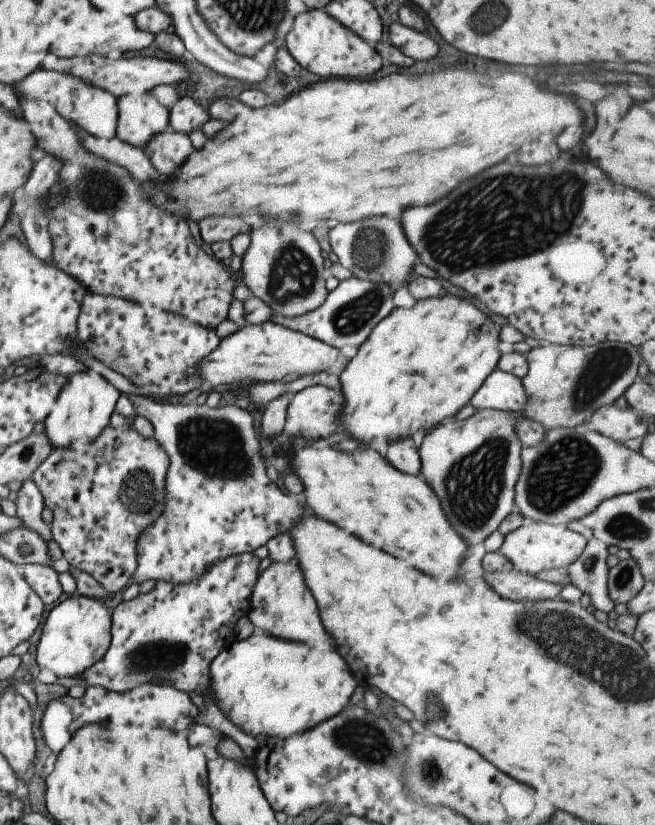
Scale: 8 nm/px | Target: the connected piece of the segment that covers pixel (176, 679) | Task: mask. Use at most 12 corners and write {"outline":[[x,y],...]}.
{"outline":[[261,561],[157,582],[112,613],[76,678],[207,697],[210,663],[249,613]]}

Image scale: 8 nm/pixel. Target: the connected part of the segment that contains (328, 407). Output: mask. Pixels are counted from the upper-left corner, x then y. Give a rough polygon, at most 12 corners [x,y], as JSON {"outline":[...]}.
{"outline":[[328,386],[298,392],[286,432],[306,440],[338,430],[342,394]]}

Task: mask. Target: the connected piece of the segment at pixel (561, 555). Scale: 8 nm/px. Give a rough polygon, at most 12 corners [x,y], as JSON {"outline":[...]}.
{"outline":[[525,519],[499,549],[518,572],[569,568],[587,545],[566,525]]}

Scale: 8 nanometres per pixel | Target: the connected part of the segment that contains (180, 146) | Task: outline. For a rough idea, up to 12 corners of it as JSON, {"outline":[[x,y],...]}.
{"outline":[[169,128],[143,151],[160,174],[174,174],[192,154],[188,134]]}

